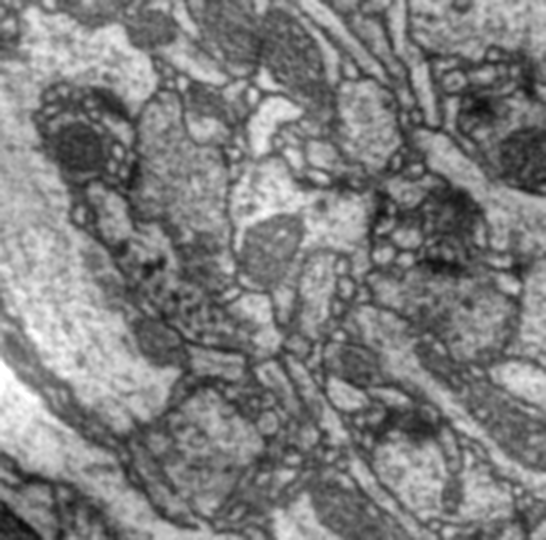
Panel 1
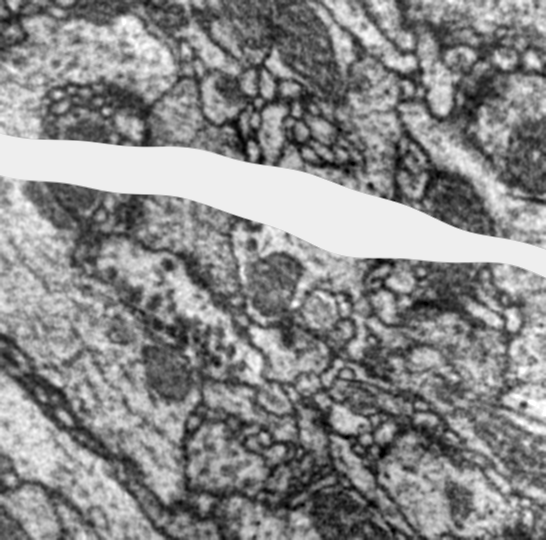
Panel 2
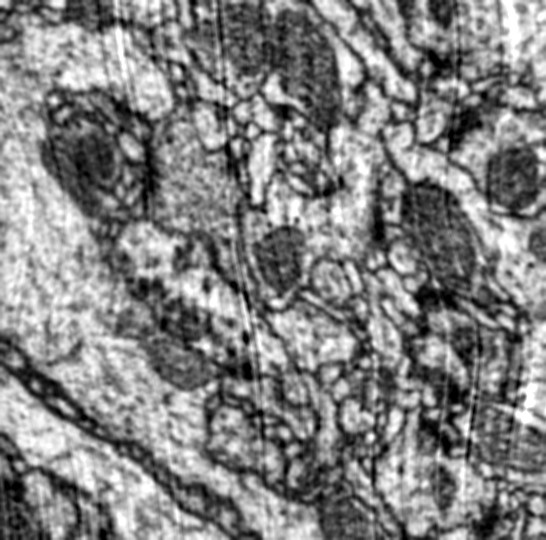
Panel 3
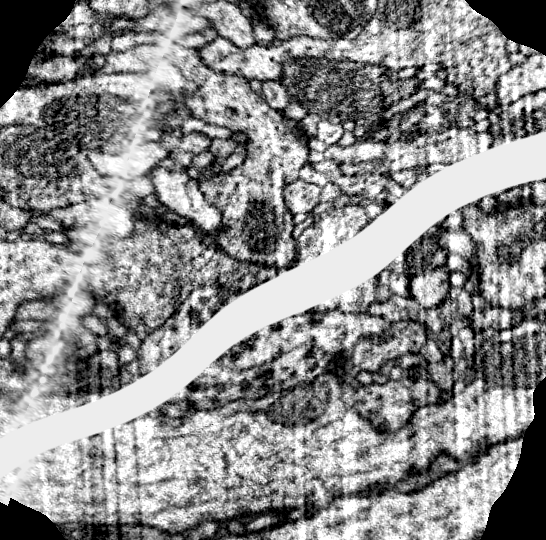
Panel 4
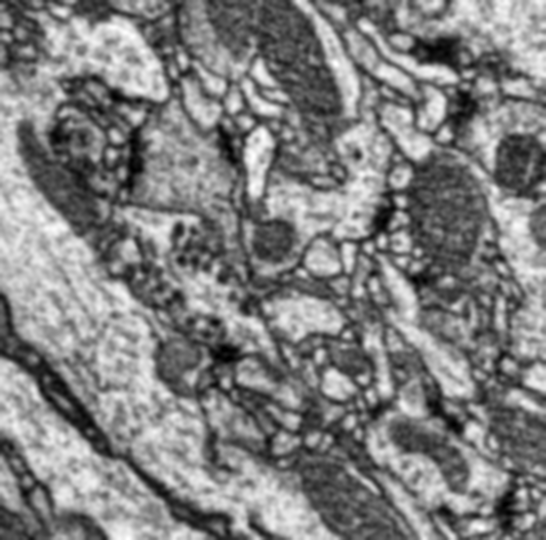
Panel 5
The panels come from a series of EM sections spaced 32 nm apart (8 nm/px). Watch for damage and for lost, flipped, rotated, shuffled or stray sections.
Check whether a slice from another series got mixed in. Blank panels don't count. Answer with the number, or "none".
none

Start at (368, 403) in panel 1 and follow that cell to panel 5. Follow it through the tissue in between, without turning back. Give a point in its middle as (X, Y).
(334, 384)

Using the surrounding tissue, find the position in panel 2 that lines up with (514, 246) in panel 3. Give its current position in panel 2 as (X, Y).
(527, 226)

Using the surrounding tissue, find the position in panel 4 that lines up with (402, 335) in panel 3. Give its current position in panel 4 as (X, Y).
(375, 170)

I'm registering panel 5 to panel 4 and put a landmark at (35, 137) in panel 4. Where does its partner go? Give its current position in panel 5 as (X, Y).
(245, 4)

